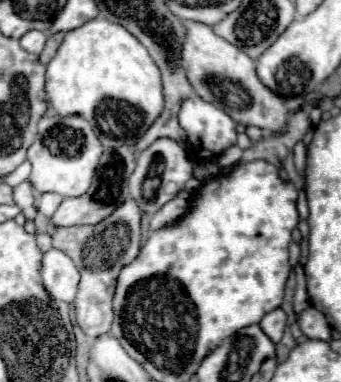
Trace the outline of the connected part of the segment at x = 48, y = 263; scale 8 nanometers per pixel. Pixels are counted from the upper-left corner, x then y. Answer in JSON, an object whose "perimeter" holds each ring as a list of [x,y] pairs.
{"perimeter":[[[48,251],[42,259],[42,281],[50,297],[64,303],[74,303],[80,273],[74,261],[64,251]]]}

